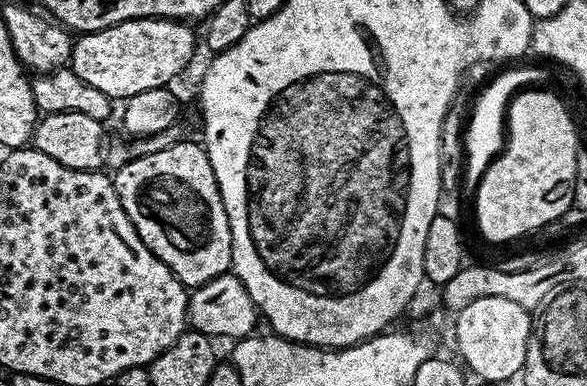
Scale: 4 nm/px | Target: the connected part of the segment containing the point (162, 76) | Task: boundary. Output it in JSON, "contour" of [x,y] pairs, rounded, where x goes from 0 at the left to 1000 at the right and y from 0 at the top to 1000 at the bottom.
{"contour":[[[230,47],[208,62],[194,62],[187,73],[164,78],[158,88],[136,88],[123,114],[123,155],[119,176],[153,228],[167,228],[167,238],[181,238],[193,259],[215,259],[221,249],[235,249],[235,238],[249,238],[256,228],[284,225],[320,171],[327,137],[337,119],[337,98],[327,91],[325,65],[291,47]]]}

